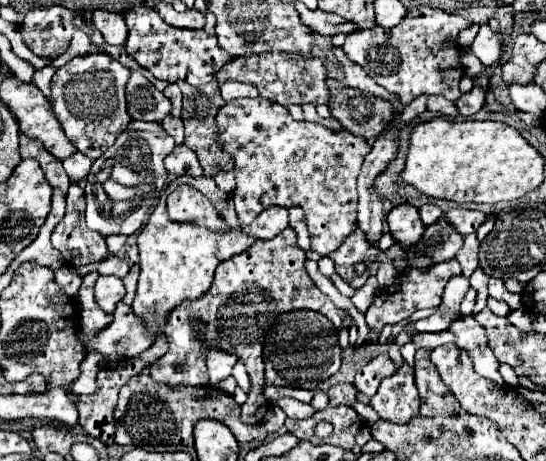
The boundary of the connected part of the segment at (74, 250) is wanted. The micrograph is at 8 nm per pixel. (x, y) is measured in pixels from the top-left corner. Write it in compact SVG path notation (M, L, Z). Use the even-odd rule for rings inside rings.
M77 183L69 185L67 191L67 211L65 217L55 227L51 241L63 255L63 259L79 269L89 263L99 263L107 255L105 239L99 233L89 231L83 223L85 215L85 197L83 189Z

